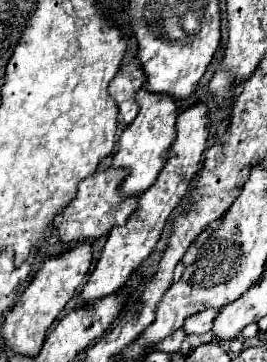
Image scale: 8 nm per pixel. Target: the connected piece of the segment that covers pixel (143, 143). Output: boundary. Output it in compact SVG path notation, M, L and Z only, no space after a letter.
M140 89L136 93L136 103L140 107L140 113L124 129L124 133L120 137L118 153L112 157L112 167L128 169L128 177L122 181L122 187L120 187L120 193L124 197L144 193L156 181L160 169L164 167L166 153L168 153L170 145L176 139L178 107L176 107L176 101L170 95L162 95L162 93L152 93L148 89Z

